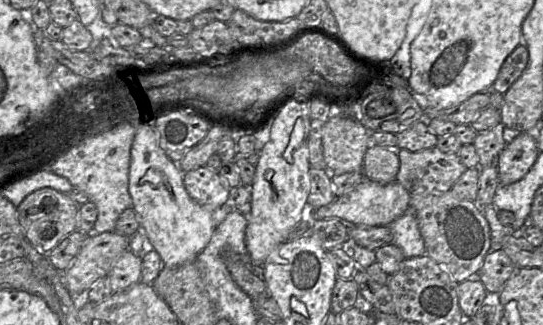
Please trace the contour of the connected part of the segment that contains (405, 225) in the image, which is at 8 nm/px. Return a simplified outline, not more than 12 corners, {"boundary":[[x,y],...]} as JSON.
{"boundary":[[412,207],[389,228],[405,258],[426,254]]}

